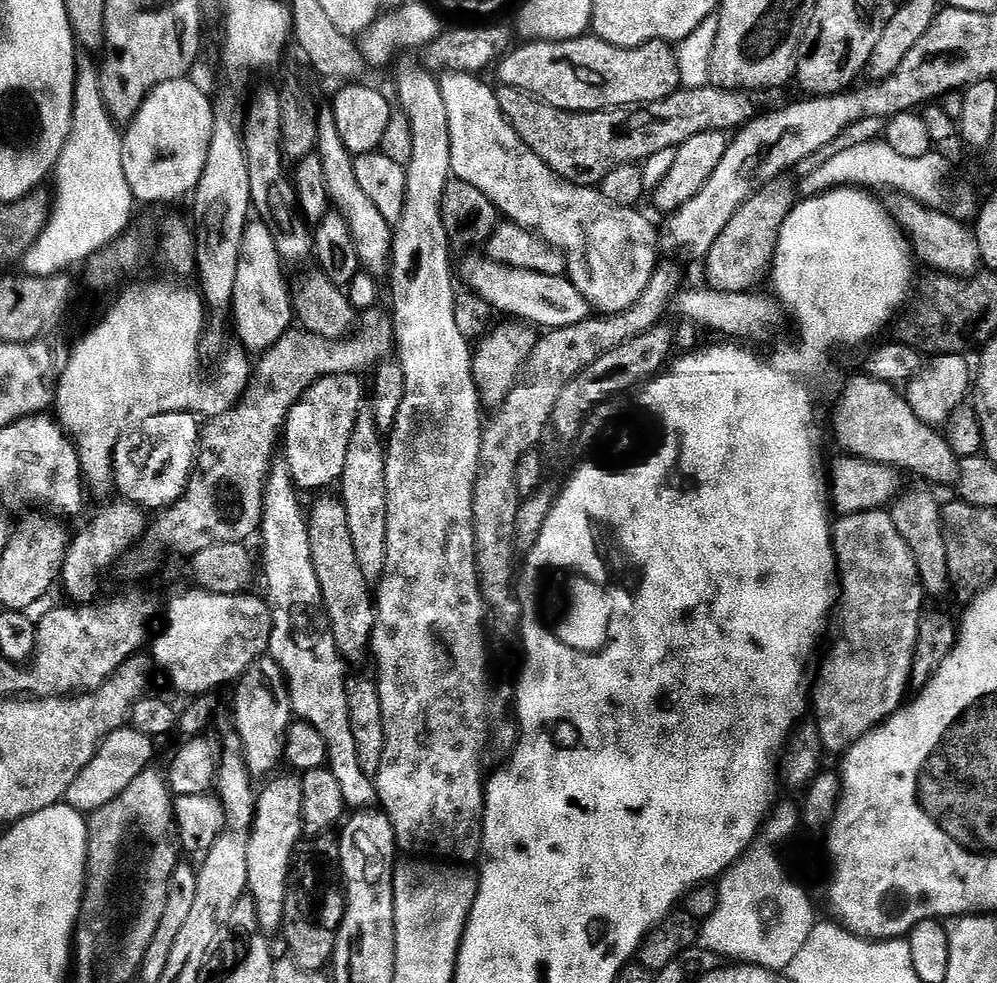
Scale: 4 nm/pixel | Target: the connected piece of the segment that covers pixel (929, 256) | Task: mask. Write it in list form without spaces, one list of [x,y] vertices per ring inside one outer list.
[[[897,195],[894,224],[905,237],[910,238],[910,248],[915,259],[929,264],[932,270],[949,276],[976,275],[981,267],[976,233],[963,219],[947,216],[940,208],[927,208],[922,202],[906,195]]]

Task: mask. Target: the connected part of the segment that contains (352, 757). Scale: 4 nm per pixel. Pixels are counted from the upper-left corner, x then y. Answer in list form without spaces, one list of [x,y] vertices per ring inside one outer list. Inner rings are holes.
[[[276,462],[272,465],[272,473],[268,476],[268,485],[264,487],[264,519],[260,522],[260,532],[264,536],[264,580],[268,583],[268,593],[266,599],[268,609],[272,611],[272,633],[270,634],[270,642],[268,643],[268,652],[272,659],[278,662],[278,666],[284,671],[284,678],[288,681],[288,693],[292,699],[292,711],[299,719],[306,721],[310,726],[314,726],[314,730],[318,730],[318,734],[322,734],[322,742],[326,744],[328,751],[328,759],[326,766],[334,774],[334,778],[338,780],[338,786],[342,789],[342,798],[345,805],[352,810],[372,810],[377,807],[376,799],[376,782],[369,773],[362,771],[358,762],[357,747],[354,746],[354,735],[350,728],[350,715],[347,710],[347,682],[345,661],[340,659],[340,652],[336,649],[334,642],[334,634],[332,627],[328,621],[328,612],[324,609],[324,599],[322,598],[322,586],[318,586],[318,574],[314,574],[314,558],[312,557],[312,547],[310,546],[310,534],[308,533],[308,521],[306,519],[306,508],[300,505],[298,497],[298,489],[292,482],[292,475],[288,473],[288,465],[283,462]]]

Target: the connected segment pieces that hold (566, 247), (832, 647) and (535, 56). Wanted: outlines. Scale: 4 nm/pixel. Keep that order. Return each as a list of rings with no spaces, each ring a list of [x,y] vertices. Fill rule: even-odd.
[[[448,74],[440,80],[442,98],[446,98],[446,115],[450,118],[450,162],[452,163],[453,177],[462,182],[469,183],[471,186],[476,186],[493,203],[499,215],[507,218],[511,223],[519,224],[522,228],[531,229],[533,226],[536,226],[532,224],[536,224],[540,220],[540,228],[538,227],[539,235],[547,240],[553,248],[558,248],[563,252],[566,261],[566,275],[578,290],[578,294],[582,294],[584,303],[589,309],[597,308],[600,311],[597,313],[603,314],[608,318],[626,312],[630,306],[634,306],[634,302],[638,302],[638,298],[642,298],[642,290],[646,290],[646,286],[650,283],[650,278],[654,274],[657,263],[661,259],[661,249],[658,247],[658,228],[655,228],[640,213],[640,210],[636,208],[613,208],[610,202],[606,202],[606,198],[598,195],[595,187],[586,184],[571,184],[570,181],[563,180],[549,164],[542,162],[542,158],[538,158],[538,154],[534,154],[525,146],[522,138],[512,129],[510,121],[504,117],[502,109],[499,108],[498,98],[496,97],[493,85],[483,84],[480,80],[483,79],[476,74],[470,76]]]
[[[875,510],[872,512],[859,512],[853,516],[840,516],[835,521],[831,529],[831,550],[835,553],[835,567],[838,569],[838,607],[834,612],[834,619],[831,621],[832,641],[828,644],[828,649],[824,652],[824,661],[820,664],[820,673],[816,676],[816,685],[810,688],[810,708],[816,711],[816,728],[820,731],[820,740],[832,752],[843,753],[852,747],[853,742],[860,740],[871,728],[885,720],[892,713],[897,712],[905,703],[906,695],[904,691],[910,688],[912,679],[912,663],[914,662],[914,650],[918,642],[918,622],[920,621],[922,611],[925,609],[924,599],[926,593],[923,584],[920,583],[918,566],[910,554],[910,546],[898,534],[894,526],[891,515],[884,510]]]
[[[585,34],[576,40],[554,41],[552,43],[526,42],[514,52],[509,51],[499,61],[499,83],[517,88],[535,96],[543,104],[561,108],[567,112],[603,112],[606,108],[630,108],[641,104],[653,104],[681,87],[676,53],[671,43],[652,40],[637,48],[615,48],[596,39],[595,35]]]

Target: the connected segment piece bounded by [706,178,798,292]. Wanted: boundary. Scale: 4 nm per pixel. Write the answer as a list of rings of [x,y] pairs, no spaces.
[[[777,178],[759,188],[726,222],[726,230],[714,238],[706,257],[707,283],[718,292],[756,292],[763,280],[769,279],[782,226],[798,203],[797,189]]]

